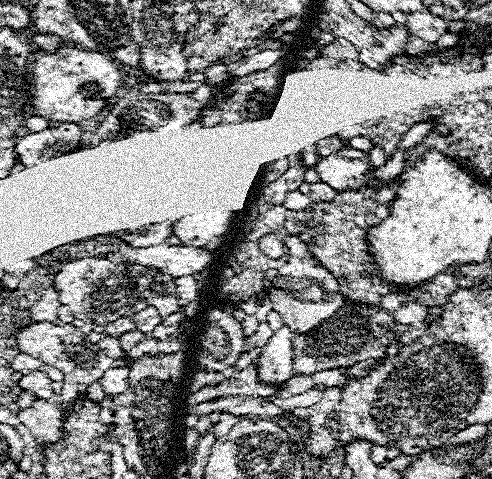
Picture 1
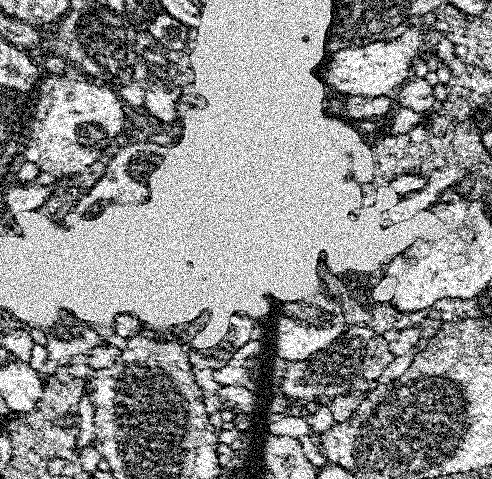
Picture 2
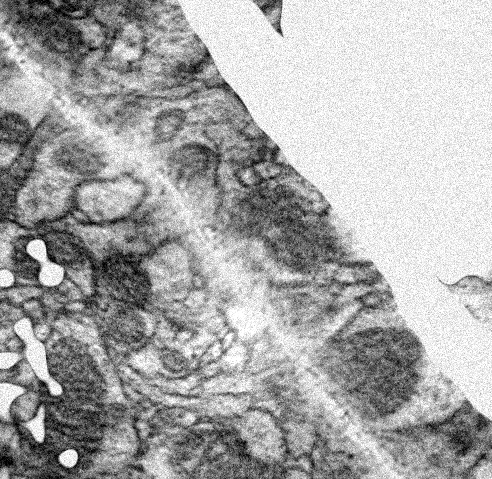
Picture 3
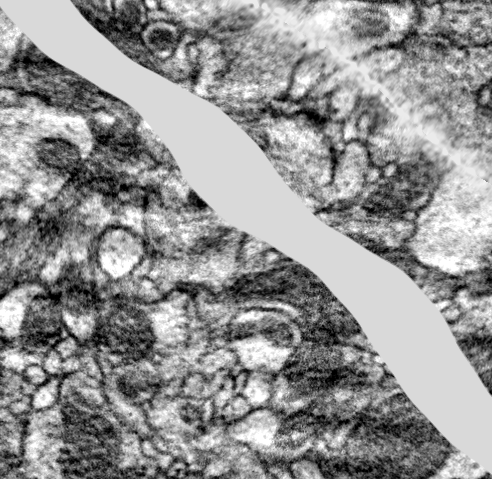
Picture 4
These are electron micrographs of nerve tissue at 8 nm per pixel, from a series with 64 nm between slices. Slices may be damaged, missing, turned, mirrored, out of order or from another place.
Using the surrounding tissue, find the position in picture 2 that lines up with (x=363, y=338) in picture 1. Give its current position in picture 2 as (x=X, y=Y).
(x=354, y=370)

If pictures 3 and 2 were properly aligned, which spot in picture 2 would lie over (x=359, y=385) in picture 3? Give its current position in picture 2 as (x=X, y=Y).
(x=418, y=432)

